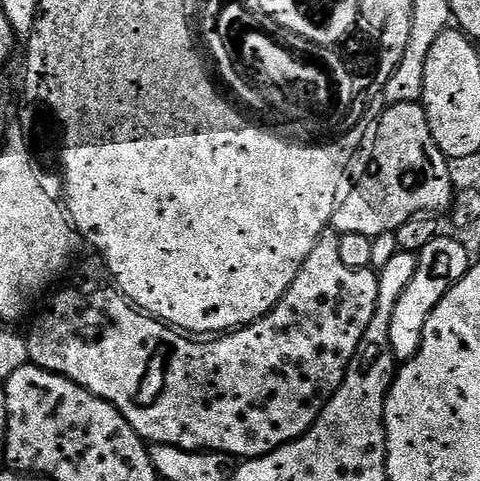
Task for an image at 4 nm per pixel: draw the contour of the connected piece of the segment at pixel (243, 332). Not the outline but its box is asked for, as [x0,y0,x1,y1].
[25,226,378,458]

